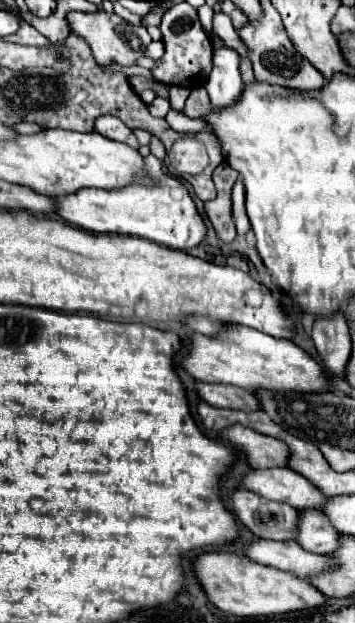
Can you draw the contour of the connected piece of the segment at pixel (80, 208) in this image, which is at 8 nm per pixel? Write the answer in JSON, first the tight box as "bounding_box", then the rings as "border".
{"bounding_box":[56,155,206,251],"border":[[[154,155],[146,157],[146,171],[152,179],[158,179],[160,185],[130,185],[116,191],[106,189],[80,189],[74,195],[62,197],[56,201],[56,213],[86,231],[94,233],[118,233],[118,235],[134,235],[156,241],[170,249],[188,251],[198,247],[206,239],[206,225],[200,217],[188,189],[174,177],[162,171],[162,161]]]}

